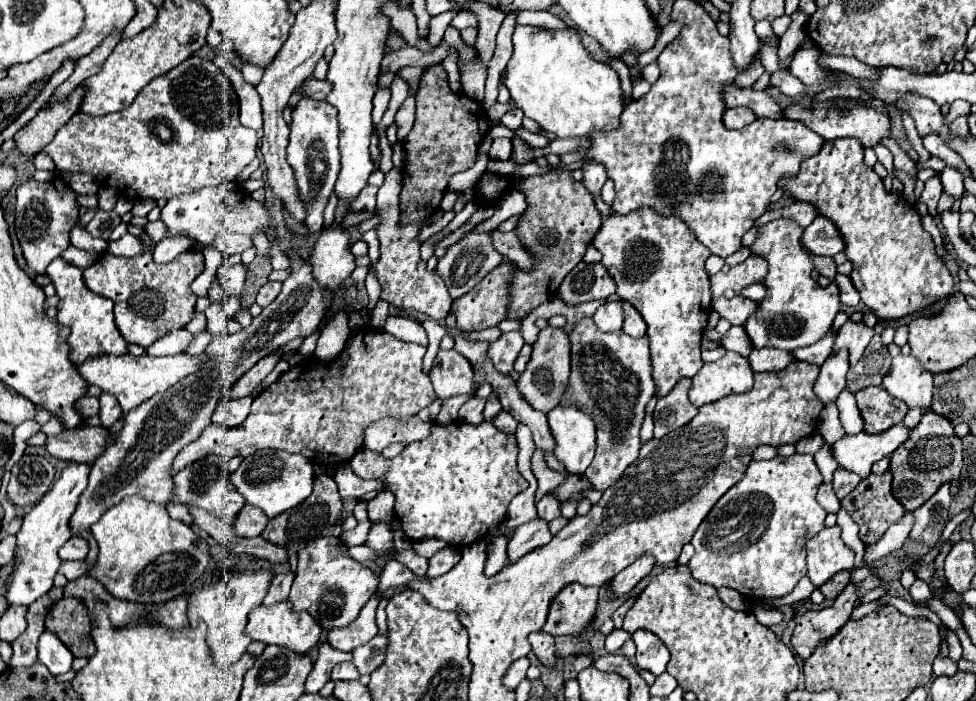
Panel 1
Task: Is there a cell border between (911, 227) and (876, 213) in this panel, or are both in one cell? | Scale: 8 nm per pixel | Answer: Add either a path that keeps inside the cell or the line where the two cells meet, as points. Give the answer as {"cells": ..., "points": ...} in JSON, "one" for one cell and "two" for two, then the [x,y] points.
{"cells":"one","points":[[893,227]]}

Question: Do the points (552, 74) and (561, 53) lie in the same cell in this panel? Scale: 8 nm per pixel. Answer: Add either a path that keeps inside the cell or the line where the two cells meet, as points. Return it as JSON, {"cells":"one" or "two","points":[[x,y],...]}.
{"cells":"one","points":[[558,64]]}

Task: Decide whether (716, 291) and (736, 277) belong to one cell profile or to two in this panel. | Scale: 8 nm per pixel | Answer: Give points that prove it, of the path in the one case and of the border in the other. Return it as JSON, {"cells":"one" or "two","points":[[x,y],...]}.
{"cells":"one","points":[[725,282]]}

